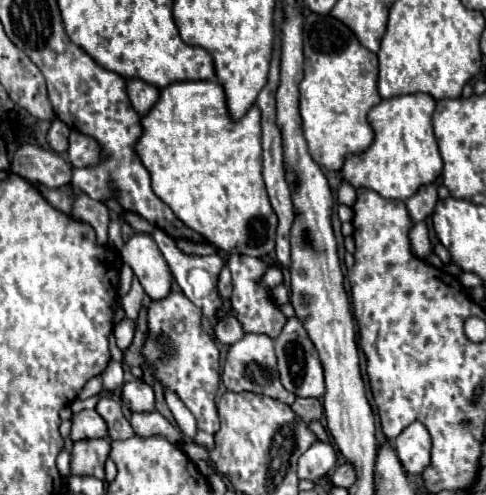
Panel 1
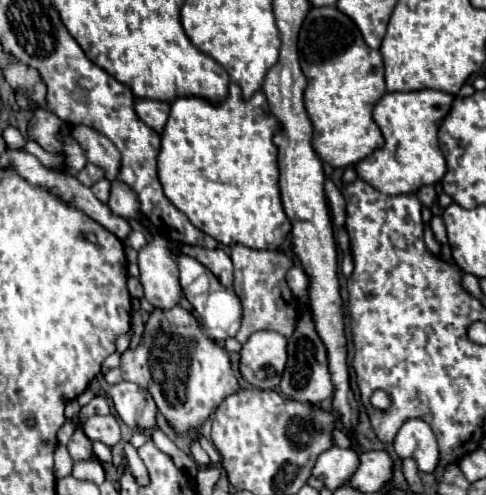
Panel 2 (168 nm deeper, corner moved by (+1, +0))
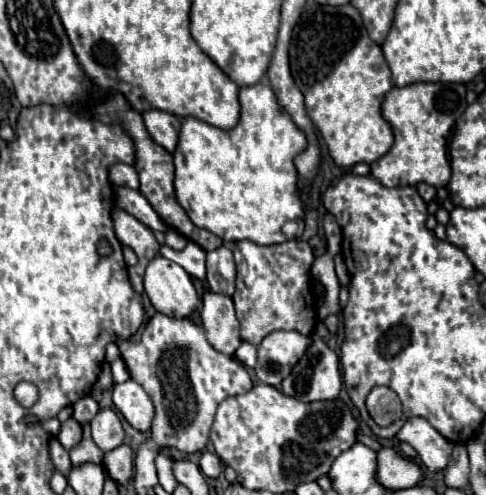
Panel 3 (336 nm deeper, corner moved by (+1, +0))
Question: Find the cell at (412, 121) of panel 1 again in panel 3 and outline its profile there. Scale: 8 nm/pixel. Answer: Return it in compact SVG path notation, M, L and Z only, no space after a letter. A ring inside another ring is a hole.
M419 82L405 88L391 88L385 94L381 104L383 118L391 124L395 142L391 150L371 164L371 176L387 188L397 186L415 186L427 182L431 186L445 186L451 176L449 156L447 156L447 138L463 114L465 86L463 84L441 84L441 82Z

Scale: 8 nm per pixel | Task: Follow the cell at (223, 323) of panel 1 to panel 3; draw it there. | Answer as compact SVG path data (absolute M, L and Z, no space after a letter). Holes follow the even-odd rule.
M243 342L243 344L237 348L237 352L235 352L235 358L237 358L239 362L243 362L245 366L249 366L249 368L255 368L257 348L255 348L253 344L249 344L249 342Z

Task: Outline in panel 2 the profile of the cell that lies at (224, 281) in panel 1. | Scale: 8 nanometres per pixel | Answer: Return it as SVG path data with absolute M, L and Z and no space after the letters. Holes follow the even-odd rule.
M183 244L181 252L187 254L187 256L193 256L207 270L211 270L225 288L231 288L231 284L233 284L233 264L231 264L231 258L225 250L221 250L221 248L205 250L201 246L185 246Z

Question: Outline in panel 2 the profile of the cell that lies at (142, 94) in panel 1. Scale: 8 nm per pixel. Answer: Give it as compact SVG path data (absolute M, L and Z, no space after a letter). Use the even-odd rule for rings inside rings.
M135 100L135 110L137 110L137 116L149 128L153 128L157 134L161 134L167 124L167 116L169 116L171 106L165 102L157 102L157 100Z

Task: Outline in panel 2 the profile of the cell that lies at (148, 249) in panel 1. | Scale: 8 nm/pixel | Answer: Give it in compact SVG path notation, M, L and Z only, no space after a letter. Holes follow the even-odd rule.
M155 236L145 248L139 250L141 284L145 298L161 310L169 310L179 304L183 292L179 284L179 268L161 236Z

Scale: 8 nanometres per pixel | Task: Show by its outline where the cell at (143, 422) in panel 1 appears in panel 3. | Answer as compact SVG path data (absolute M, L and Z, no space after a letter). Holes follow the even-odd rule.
M121 444L119 448L105 454L105 468L111 476L111 466L133 466L133 450L127 444Z

